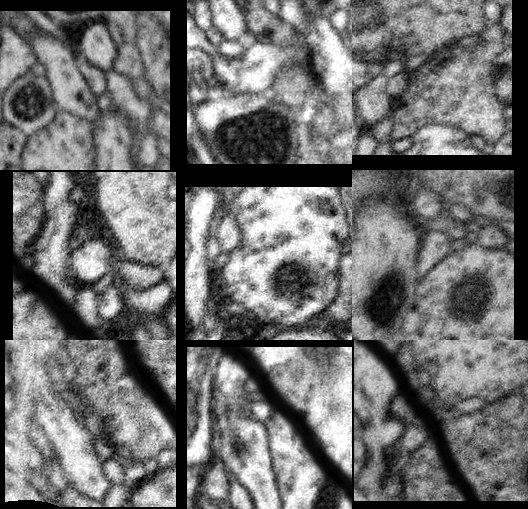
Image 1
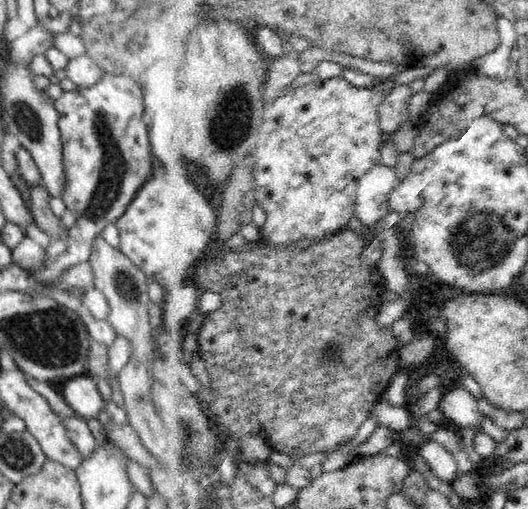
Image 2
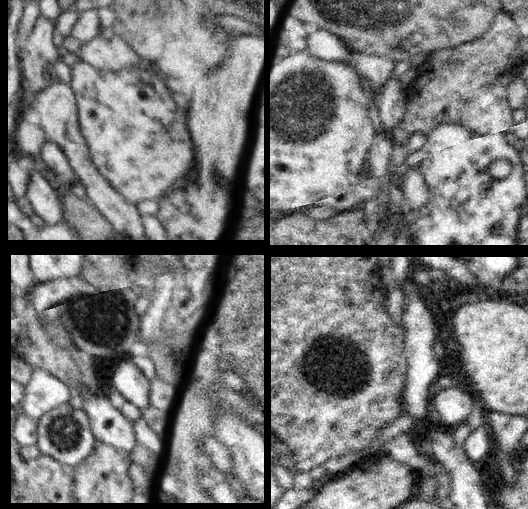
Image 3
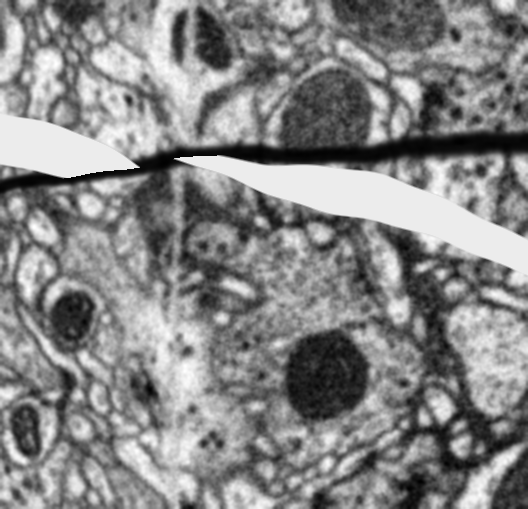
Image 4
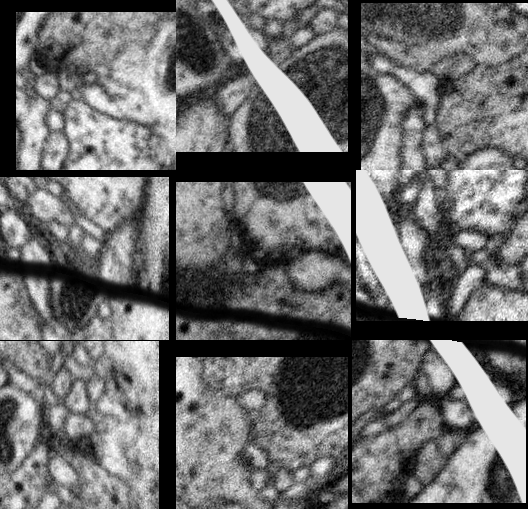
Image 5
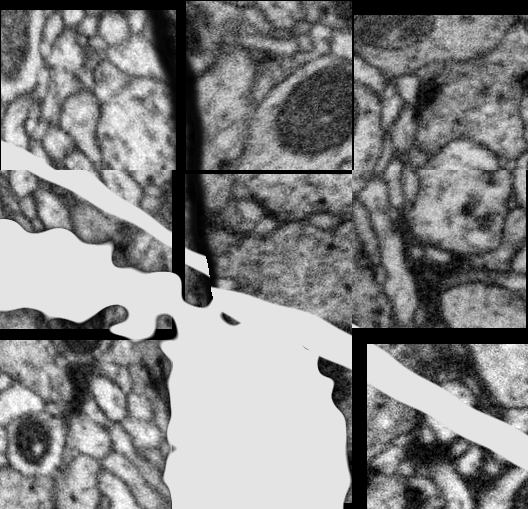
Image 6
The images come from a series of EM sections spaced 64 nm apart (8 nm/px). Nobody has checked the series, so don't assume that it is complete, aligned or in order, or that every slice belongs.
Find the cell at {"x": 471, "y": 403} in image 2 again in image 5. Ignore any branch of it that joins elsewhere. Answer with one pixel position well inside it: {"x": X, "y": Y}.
{"x": 443, "y": 375}

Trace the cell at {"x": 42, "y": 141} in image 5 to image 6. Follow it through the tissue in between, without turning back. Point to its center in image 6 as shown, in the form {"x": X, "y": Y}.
{"x": 66, "y": 60}

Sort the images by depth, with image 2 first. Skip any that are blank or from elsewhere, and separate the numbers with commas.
2, 1, 3, 6, 4, 5

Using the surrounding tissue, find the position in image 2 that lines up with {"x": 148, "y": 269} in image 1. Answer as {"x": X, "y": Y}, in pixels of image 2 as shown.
{"x": 513, "y": 411}

